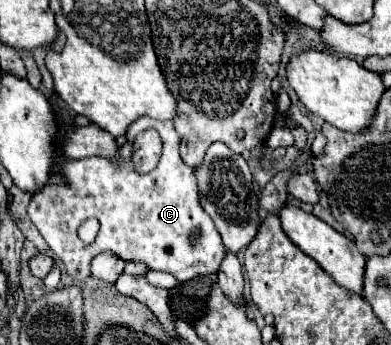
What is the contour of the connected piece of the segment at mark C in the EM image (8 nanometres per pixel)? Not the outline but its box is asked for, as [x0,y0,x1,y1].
[28,118,228,282]

